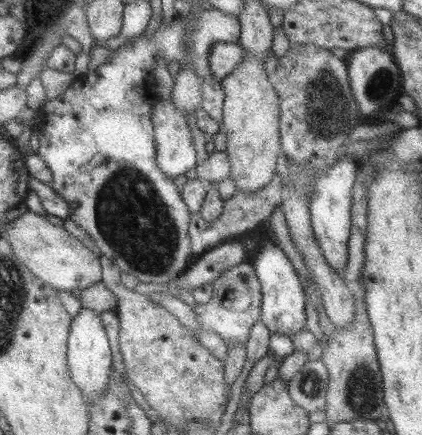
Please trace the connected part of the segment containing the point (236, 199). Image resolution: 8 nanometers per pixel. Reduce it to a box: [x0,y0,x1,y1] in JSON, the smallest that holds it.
[188,175,285,257]

